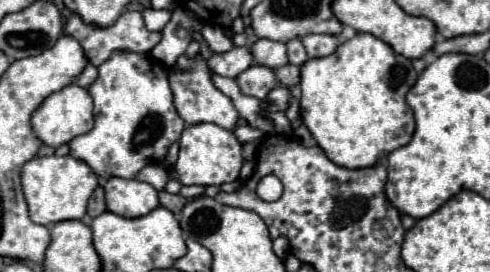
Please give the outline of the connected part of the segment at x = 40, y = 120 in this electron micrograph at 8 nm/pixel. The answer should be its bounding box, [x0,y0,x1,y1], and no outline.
[32,83,94,147]

